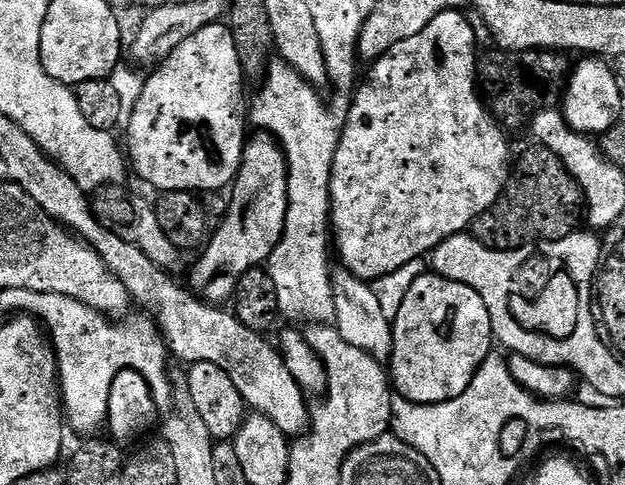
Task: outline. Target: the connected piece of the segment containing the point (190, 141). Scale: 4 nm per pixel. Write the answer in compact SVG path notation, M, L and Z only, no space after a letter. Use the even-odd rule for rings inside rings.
M218 23L208 25L199 31L195 31L195 35L191 35L191 39L183 39L183 43L179 43L179 47L175 47L175 51L171 51L171 55L165 58L160 65L156 66L145 77L145 86L143 93L139 96L139 101L135 105L134 113L127 119L129 125L129 149L127 145L127 153L131 158L131 165L137 168L137 173L145 181L150 181L161 193L174 193L175 191L201 191L197 189L221 189L232 186L237 179L237 172L241 166L243 159L243 151L245 150L245 142L247 140L247 132L245 133L245 121L247 125L247 101L245 105L245 84L246 78L242 74L239 61L239 54L236 51L235 39L232 38L228 24Z

